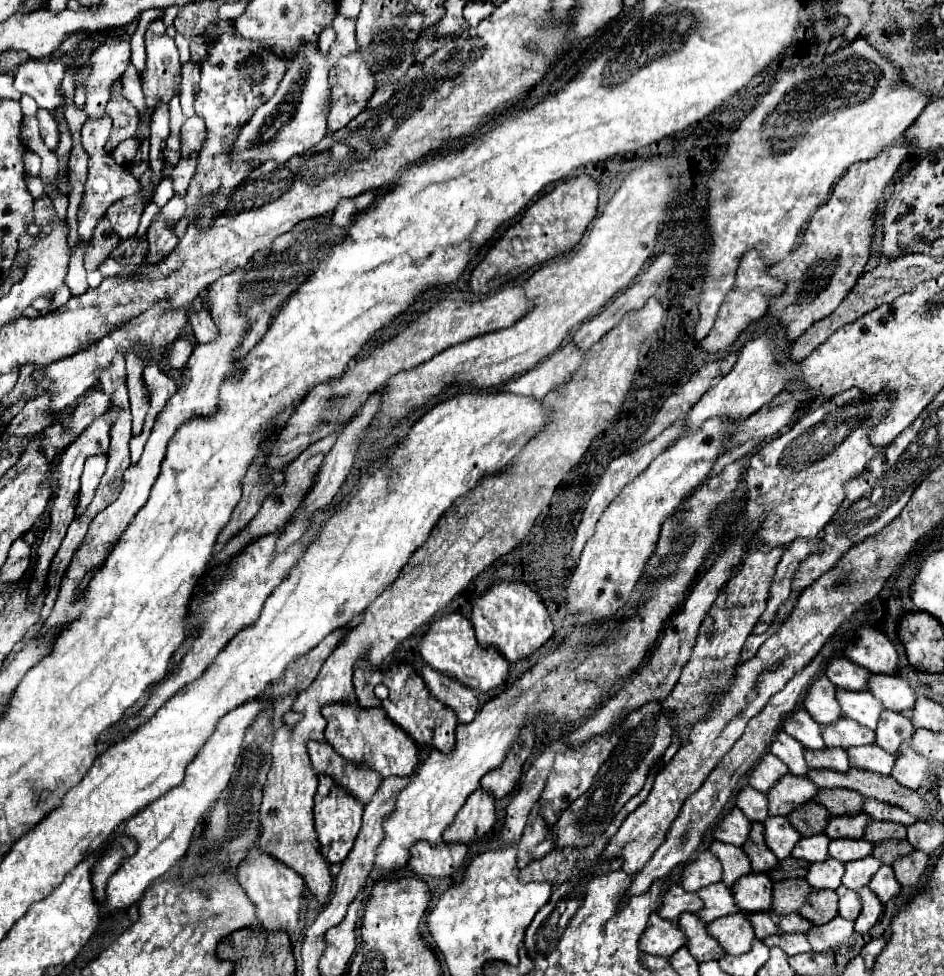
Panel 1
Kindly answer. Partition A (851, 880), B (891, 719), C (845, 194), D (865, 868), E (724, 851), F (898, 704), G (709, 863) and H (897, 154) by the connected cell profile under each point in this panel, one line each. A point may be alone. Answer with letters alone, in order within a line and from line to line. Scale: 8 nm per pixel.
A D
B
C H
E
F
G

